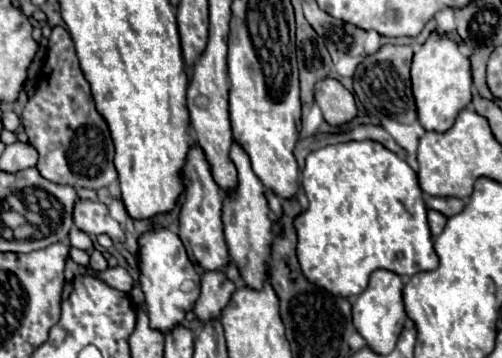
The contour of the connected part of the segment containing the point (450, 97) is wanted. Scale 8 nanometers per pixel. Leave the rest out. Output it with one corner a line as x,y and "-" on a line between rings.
434,35
414,51
412,59
412,95
416,101
416,115
420,125
426,131
446,133
456,115
470,103
472,99
472,73
470,61
458,51
458,47
450,39
436,39

